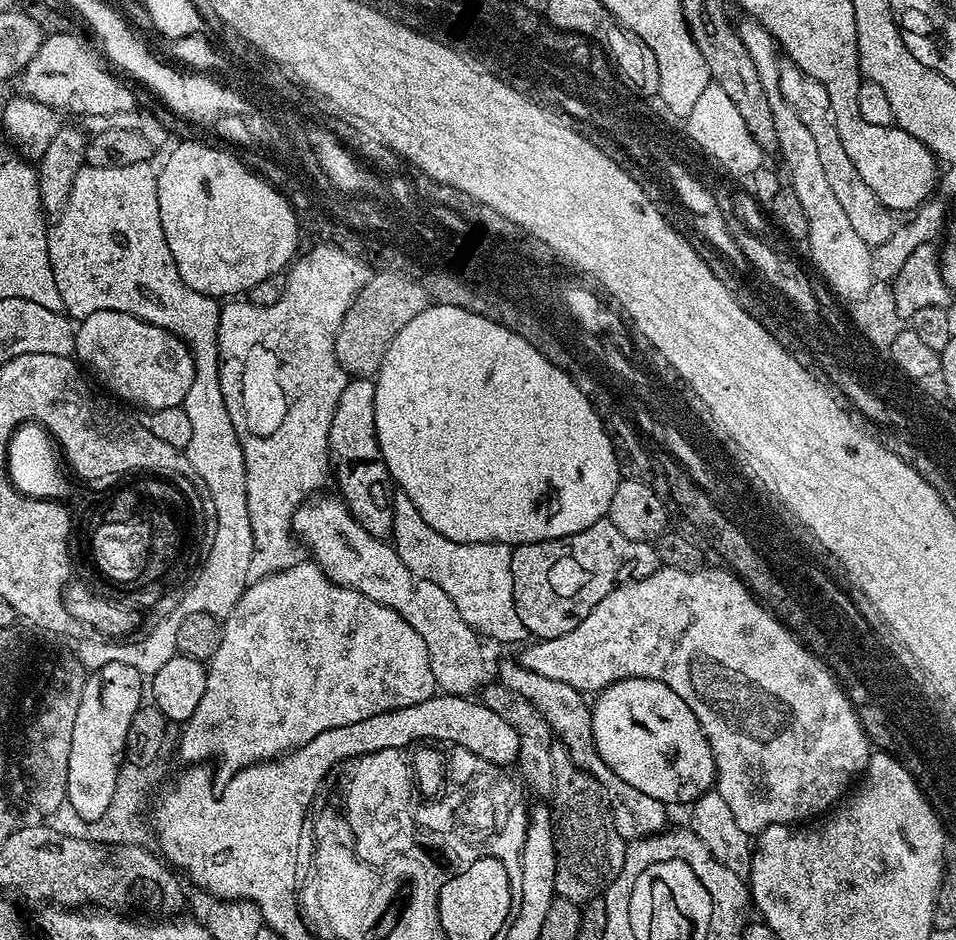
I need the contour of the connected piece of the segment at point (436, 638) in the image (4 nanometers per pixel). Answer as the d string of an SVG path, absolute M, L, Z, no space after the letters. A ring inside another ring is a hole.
M320 494L315 498L305 500L292 519L293 533L298 534L303 547L305 544L312 551L311 559L319 564L321 570L334 583L358 590L362 594L366 594L366 598L374 598L374 602L387 608L393 608L398 614L402 614L402 618L406 618L406 622L410 622L410 626L414 626L414 630L418 630L422 642L426 642L426 654L430 654L430 670L434 670L436 686L441 693L467 697L479 693L490 680L488 664L484 661L483 650L480 649L479 638L481 639L481 637L478 635L477 629L471 628L462 618L462 614L458 614L458 606L454 606L454 602L450 602L450 594L446 594L446 590L434 586L434 582L430 582L428 578L418 578L418 574L414 574L406 566L406 562L402 562L402 558L398 558L391 543L362 530L362 526L358 526L358 522L350 514L350 510L339 495L324 495Z

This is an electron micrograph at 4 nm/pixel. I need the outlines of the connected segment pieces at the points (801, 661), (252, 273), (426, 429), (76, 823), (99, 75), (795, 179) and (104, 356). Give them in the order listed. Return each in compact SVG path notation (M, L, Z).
M661 566L646 578L631 580L629 584L619 584L614 590L610 590L610 594L606 594L606 598L602 598L602 602L598 602L598 606L594 606L594 610L590 610L590 614L586 614L586 618L582 618L582 622L578 622L578 626L574 626L574 630L570 630L570 634L562 634L562 638L529 643L523 649L525 652L518 656L518 663L526 666L526 670L534 670L534 674L542 674L544 678L555 678L558 682L566 682L574 686L574 690L585 694L598 694L604 688L610 687L615 680L622 680L626 676L661 680L666 686L670 686L670 690L674 690L674 694L678 694L678 698L682 698L682 702L686 702L686 706L690 706L690 710L694 710L694 718L698 718L706 734L706 742L710 742L710 750L716 759L714 789L730 806L739 829L749 834L759 834L771 824L796 826L801 823L799 820L808 820L819 812L827 813L849 791L848 783L852 779L855 781L867 769L870 741L856 716L855 708L848 700L848 693L840 687L839 680L833 676L827 664L815 652L810 651L807 644L795 632L788 629L777 616L773 616L761 604L735 572L724 566L719 567L696 566L689 570Z
M178 144L171 149L173 152L165 158L164 165L159 165L156 181L158 182L158 210L162 218L162 230L166 234L166 246L170 246L170 254L174 254L174 266L178 266L178 274L182 282L186 282L190 290L198 290L198 294L217 298L236 298L241 294L247 294L254 286L258 286L262 278L273 276L276 272L284 272L293 263L297 255L296 247L300 244L300 236L302 237L301 224L296 219L296 210L292 207L289 197L272 187L264 177L257 176L239 156L223 147L211 148L208 144Z
M432 304L422 314L418 314L418 318L400 329L398 338L394 338L385 350L384 361L374 379L374 422L380 457L384 459L393 485L407 494L410 502L414 502L418 514L422 514L424 521L438 530L438 534L459 544L515 546L533 544L539 540L560 540L578 530L586 530L586 526L594 526L594 522L607 517L610 498L614 498L614 490L618 490L622 479L612 458L615 450L602 444L600 428L588 428L588 420L584 420L584 400L581 396L568 396L564 380L560 380L560 376L552 376L552 372L544 372L543 362L534 360L530 349L522 346L521 340L506 338L506 334L499 333L493 324L478 322L471 314L464 316L453 308Z
M125 761L120 765L118 778L115 779L117 793L111 800L110 808L103 814L100 826L97 826L89 820L82 819L78 812L74 810L74 806L71 806L67 801L63 802L61 806L58 806L58 810L46 816L44 823L56 832L64 834L64 836L79 838L88 842L109 845L153 845L156 840L155 831L151 821L149 819L147 821L144 816L146 812L146 796L150 790L150 778L148 775L150 774L147 769L136 766L134 763Z
M53 32L45 35L42 46L18 77L19 91L38 102L65 113L73 112L77 118L105 116L137 111L133 89L111 67L100 68L104 62L82 37L72 32Z
M744 18L738 24L738 33L742 40L742 46L746 46L746 54L754 62L754 70L758 70L758 79L762 82L762 90L766 90L766 102L770 102L770 114L774 114L774 134L776 135L776 148L784 159L783 171L786 173L787 183L798 194L798 202L802 205L802 211L808 219L807 251L816 255L820 263L820 269L827 273L827 283L832 292L840 288L840 284L834 286L834 244L844 244L844 219L846 214L838 203L834 189L826 178L822 161L818 155L818 146L810 130L798 118L790 102L782 98L780 93L780 65L781 57L778 55L776 39L771 36L755 18Z
M98 310L79 321L74 356L85 369L92 368L93 374L113 392L113 397L121 396L132 404L141 404L147 410L183 405L186 394L190 394L190 385L194 383L194 358L183 339L129 312Z

